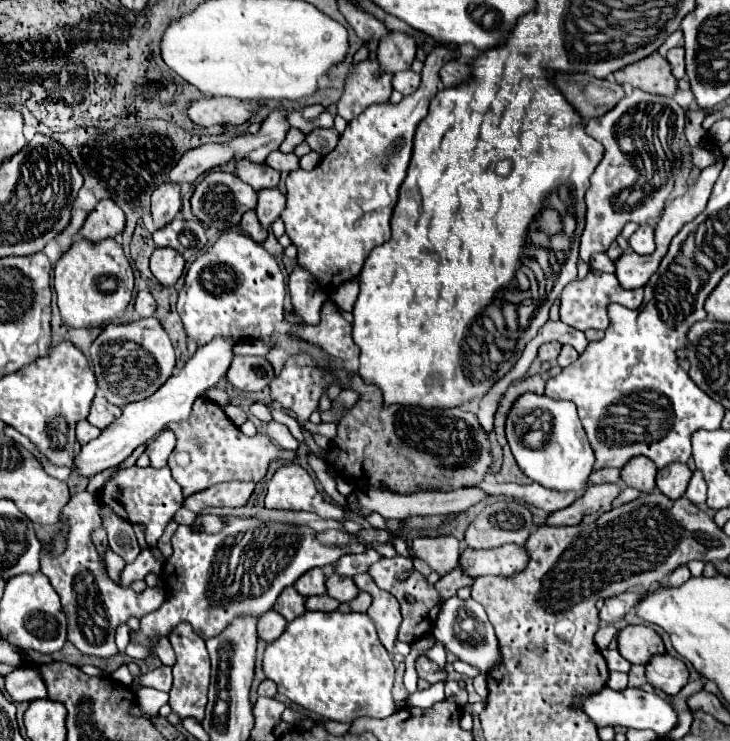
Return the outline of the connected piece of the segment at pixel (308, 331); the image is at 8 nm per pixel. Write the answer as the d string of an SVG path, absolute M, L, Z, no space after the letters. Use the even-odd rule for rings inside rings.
M325 304L321 310L321 322L317 326L299 326L293 312L285 312L285 320L291 324L291 332L315 346L321 346L327 354L339 360L359 356L359 348L351 336L351 324L339 314L335 304Z

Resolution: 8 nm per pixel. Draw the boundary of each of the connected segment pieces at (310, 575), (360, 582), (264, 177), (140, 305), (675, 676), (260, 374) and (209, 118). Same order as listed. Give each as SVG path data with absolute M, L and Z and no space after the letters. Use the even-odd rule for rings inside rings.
M311 568L301 576L295 584L295 590L301 596L313 596L313 594L323 594L325 592L325 572L321 568Z
M355 574L353 582L357 584L359 590L365 590L373 596L373 604L369 606L367 614L373 620L379 640L383 642L383 646L393 652L395 640L397 640L397 628L401 624L401 614L399 614L399 604L395 600L393 594L381 590L373 578L369 574Z
M239 160L237 162L237 176L247 182L249 186L255 188L255 192L263 190L263 188L273 188L279 182L279 172L273 170L267 164L257 164L251 160Z
M147 288L139 290L137 298L135 298L135 312L141 316L141 318L147 318L147 316L153 316L155 314L155 300L153 296L147 292Z
M669 654L653 656L647 664L647 682L669 696L677 694L687 684L687 678L687 666Z
M235 356L225 378L237 390L259 392L269 386L275 376L271 364L261 356Z
M201 98L191 102L187 114L199 126L211 124L243 124L251 112L263 102L241 102L233 98Z

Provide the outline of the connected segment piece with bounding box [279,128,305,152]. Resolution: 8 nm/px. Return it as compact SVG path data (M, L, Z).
M289 128L289 132L287 132L283 144L279 146L279 150L281 150L281 152L291 152L291 150L293 150L297 144L301 144L303 140L305 140L305 136L301 134L299 128Z

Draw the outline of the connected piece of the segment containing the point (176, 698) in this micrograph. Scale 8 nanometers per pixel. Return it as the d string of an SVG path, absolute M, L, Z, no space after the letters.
M181 624L181 628L177 628L177 632L173 632L173 636L169 638L175 654L177 654L177 662L173 666L173 688L169 692L169 704L173 708L173 712L179 714L179 718L185 716L193 716L197 720L203 720L205 714L205 704L207 704L207 686L209 686L209 652L205 648L205 642L189 628L189 624Z

